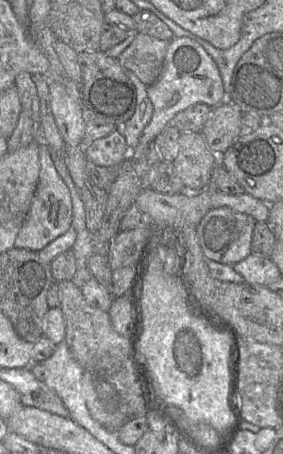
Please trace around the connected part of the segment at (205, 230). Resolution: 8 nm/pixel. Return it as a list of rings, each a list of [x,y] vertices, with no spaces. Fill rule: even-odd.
[[[229,207],[211,208],[196,227],[198,241],[207,261],[234,265],[252,253],[251,238],[256,221]]]

